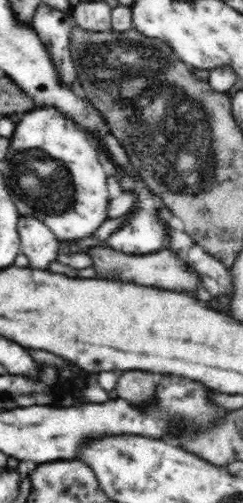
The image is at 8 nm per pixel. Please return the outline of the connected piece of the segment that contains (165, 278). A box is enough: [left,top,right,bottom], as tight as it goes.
[88,247,203,295]

